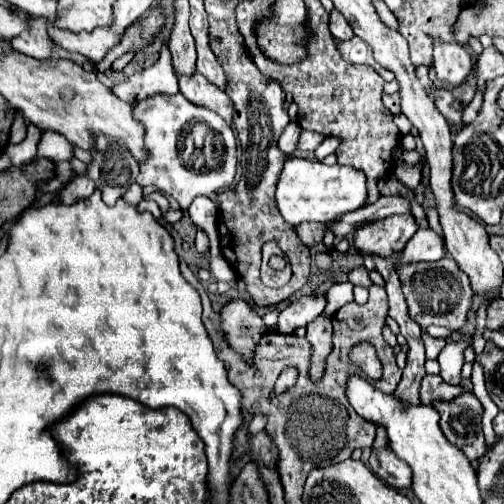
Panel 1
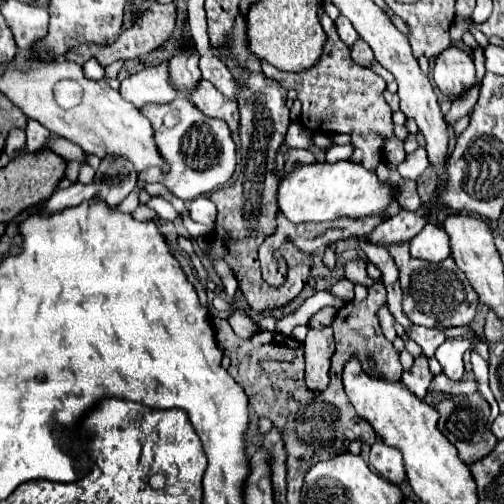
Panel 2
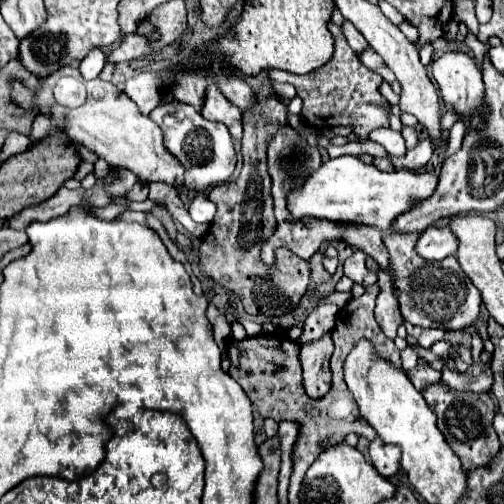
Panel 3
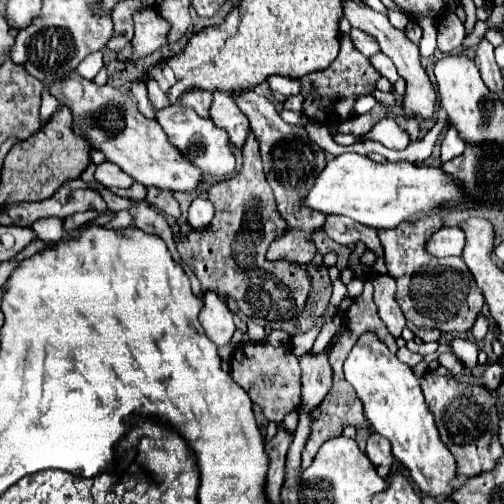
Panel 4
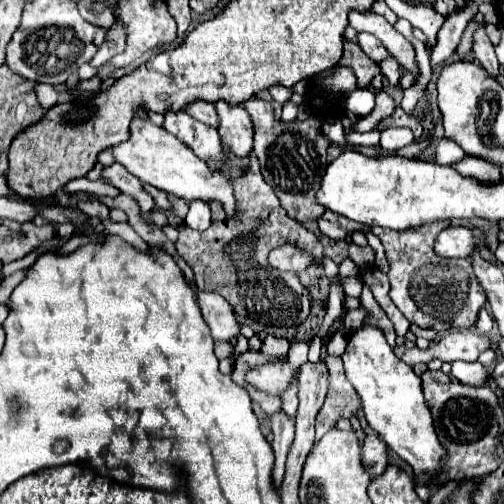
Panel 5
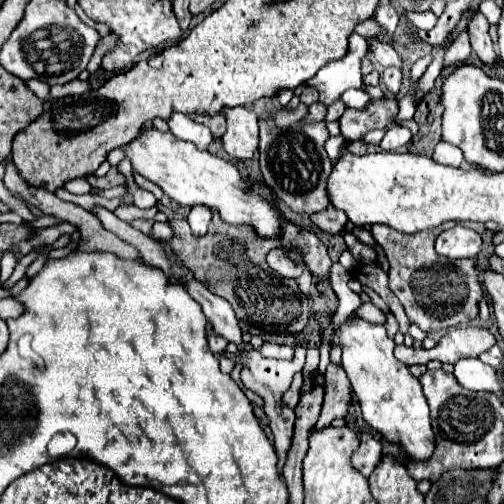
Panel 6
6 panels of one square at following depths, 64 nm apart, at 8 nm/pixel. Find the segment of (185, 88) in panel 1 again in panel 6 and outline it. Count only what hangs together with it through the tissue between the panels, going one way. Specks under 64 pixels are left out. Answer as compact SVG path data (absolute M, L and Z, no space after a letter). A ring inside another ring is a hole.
M226 108L228 130L222 138L224 150L238 160L252 160L258 148L258 116L252 108Z

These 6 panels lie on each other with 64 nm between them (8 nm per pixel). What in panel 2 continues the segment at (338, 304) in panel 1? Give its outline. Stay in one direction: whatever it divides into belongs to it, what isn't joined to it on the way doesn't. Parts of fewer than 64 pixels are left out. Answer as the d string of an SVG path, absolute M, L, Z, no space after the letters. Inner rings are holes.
M342 278L342 280L338 280L334 286L332 286L332 290L330 290L332 294L336 294L336 296L340 296L340 298L344 298L346 302L348 300L352 300L354 298L354 284L350 282L350 280L346 280L346 278Z

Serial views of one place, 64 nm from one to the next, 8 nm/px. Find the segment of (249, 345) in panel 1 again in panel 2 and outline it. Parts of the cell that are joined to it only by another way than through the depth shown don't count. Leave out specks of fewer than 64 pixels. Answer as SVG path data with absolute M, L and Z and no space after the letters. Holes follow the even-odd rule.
M240 310L234 312L228 322L230 322L230 326L232 326L232 330L234 330L234 334L238 338L252 338L256 334L256 330L258 330L258 326Z

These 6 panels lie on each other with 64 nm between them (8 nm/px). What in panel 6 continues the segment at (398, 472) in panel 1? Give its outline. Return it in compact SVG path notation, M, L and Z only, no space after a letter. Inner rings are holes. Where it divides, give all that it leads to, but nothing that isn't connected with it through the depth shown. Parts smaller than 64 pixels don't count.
M362 432L360 434L360 446L352 454L352 466L364 478L368 478L372 474L372 470L378 466L380 458L382 458L382 444L380 444L380 440L376 440L370 432Z

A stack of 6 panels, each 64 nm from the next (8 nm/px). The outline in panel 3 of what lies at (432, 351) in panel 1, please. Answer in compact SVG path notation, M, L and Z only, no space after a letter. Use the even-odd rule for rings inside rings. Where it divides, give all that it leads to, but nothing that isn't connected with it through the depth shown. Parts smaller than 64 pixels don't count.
M404 324L404 326L408 330L408 336L414 336L422 348L430 348L434 342L444 338L442 328L422 328L422 326L412 326L412 324Z

